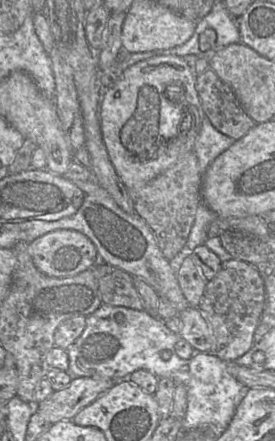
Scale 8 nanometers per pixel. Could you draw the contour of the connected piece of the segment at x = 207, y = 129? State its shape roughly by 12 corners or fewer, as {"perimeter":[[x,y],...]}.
{"perimeter":[[207,117],[194,152],[202,175],[236,140],[219,132]]}

